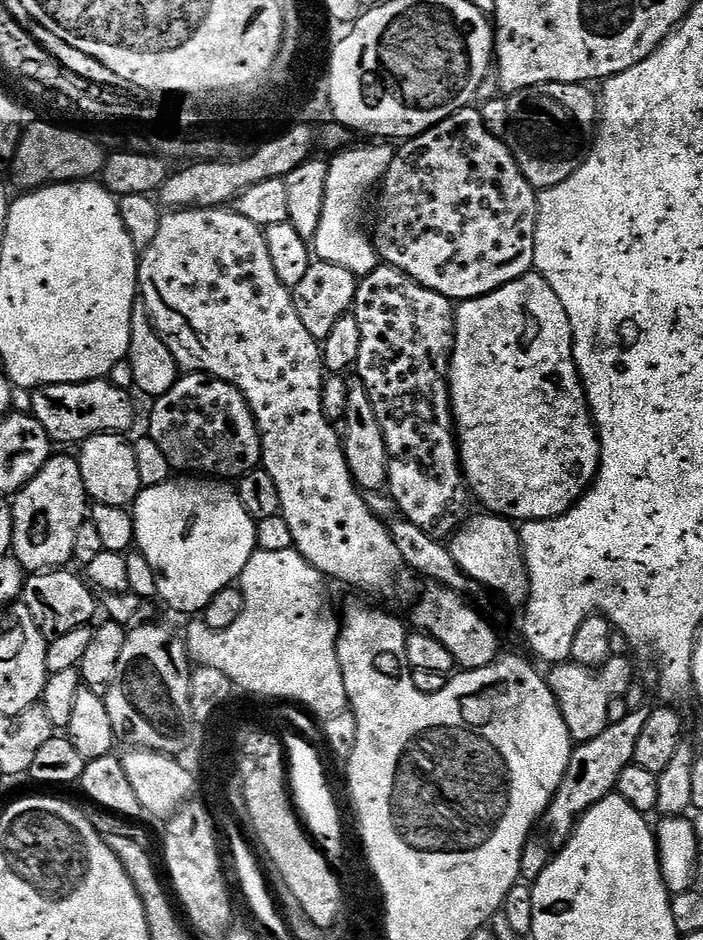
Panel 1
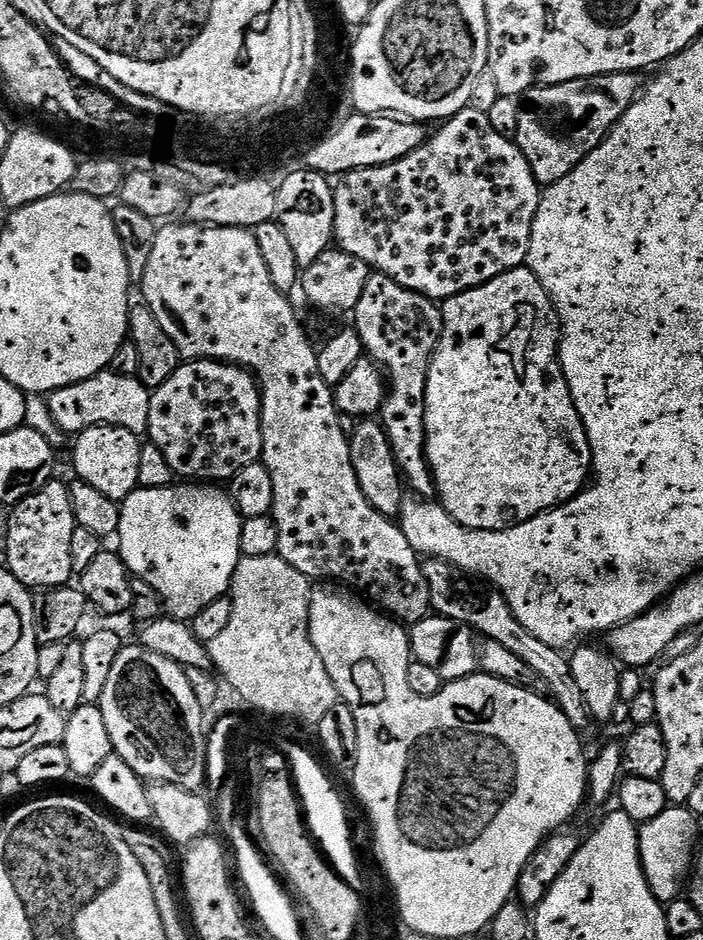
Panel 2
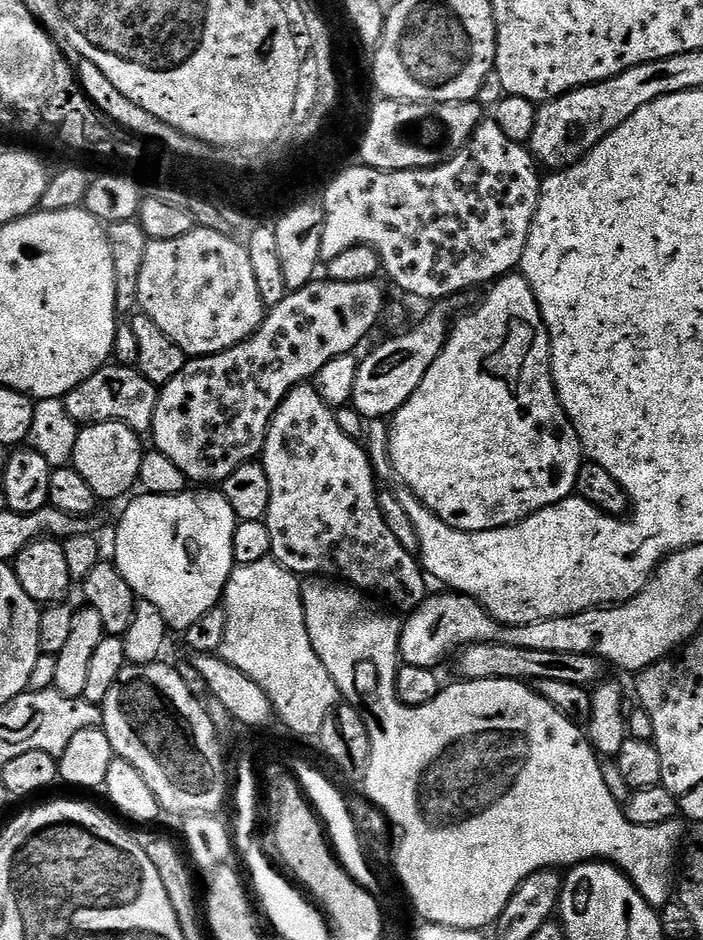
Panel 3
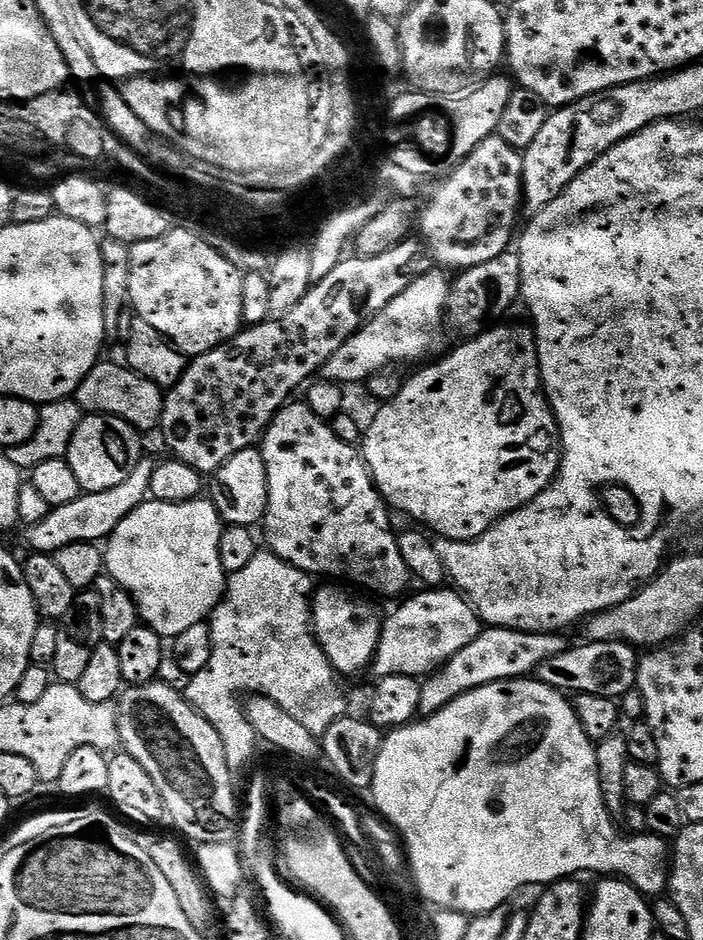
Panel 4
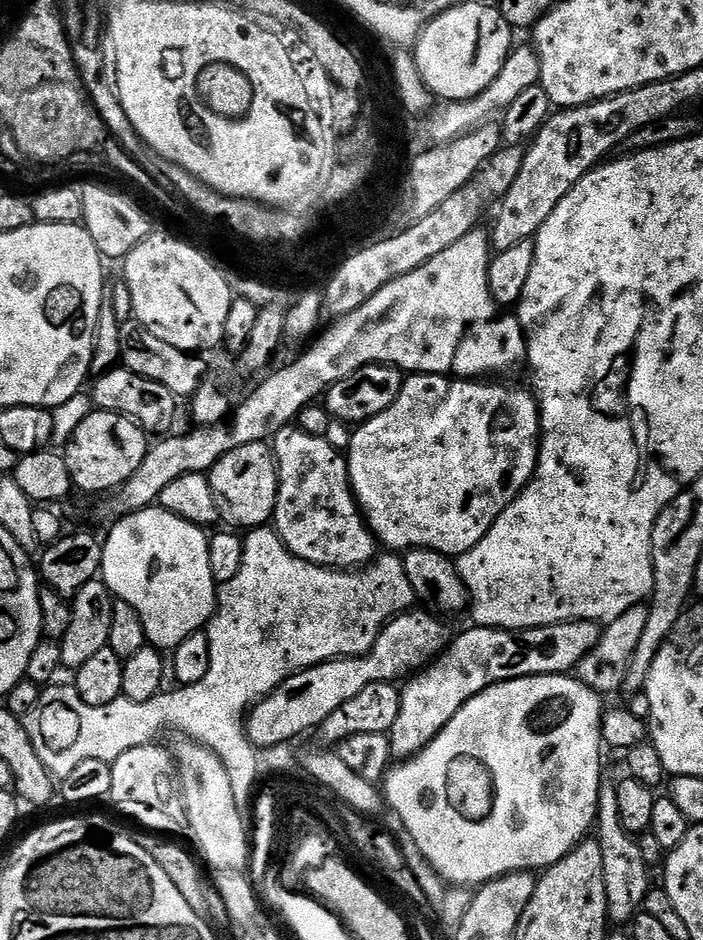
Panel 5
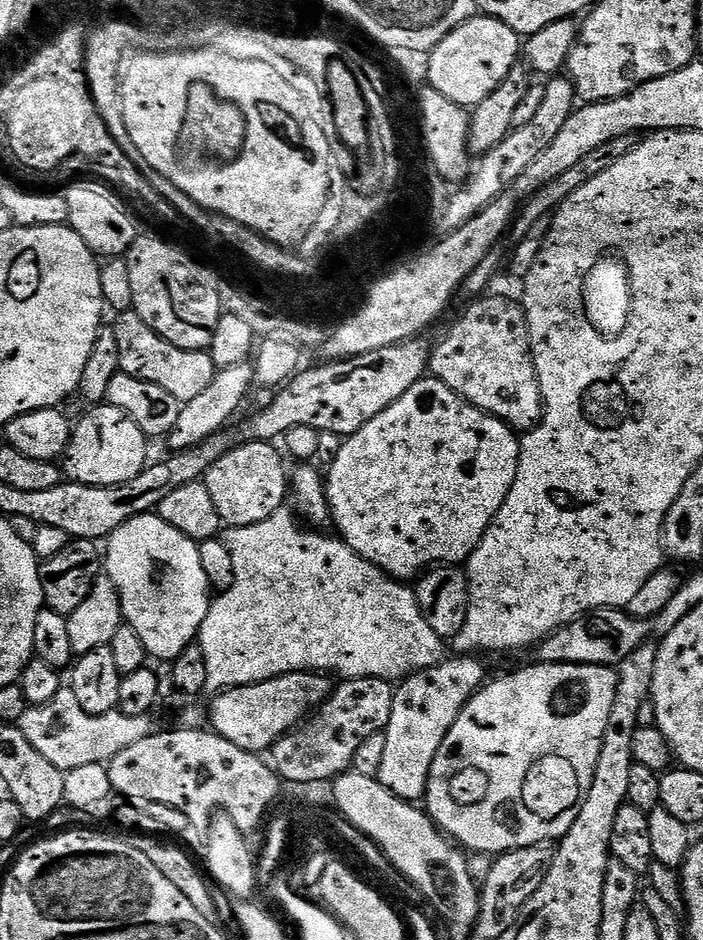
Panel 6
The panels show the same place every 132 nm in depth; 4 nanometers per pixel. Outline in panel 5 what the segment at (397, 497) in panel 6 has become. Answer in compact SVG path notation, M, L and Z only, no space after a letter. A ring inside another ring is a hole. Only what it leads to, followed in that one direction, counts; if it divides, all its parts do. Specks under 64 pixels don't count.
M412 374L405 379L398 398L382 414L370 418L359 425L352 433L352 441L347 450L348 473L352 483L352 493L360 503L360 511L364 513L364 520L368 528L376 536L385 549L396 554L403 554L409 548L429 548L438 550L442 554L459 558L469 552L494 526L494 522L514 502L514 498L530 482L536 469L538 454L540 453L540 406L536 397L527 387L519 388L516 384L500 384L504 382L485 382L480 378L453 378L451 376L425 376Z

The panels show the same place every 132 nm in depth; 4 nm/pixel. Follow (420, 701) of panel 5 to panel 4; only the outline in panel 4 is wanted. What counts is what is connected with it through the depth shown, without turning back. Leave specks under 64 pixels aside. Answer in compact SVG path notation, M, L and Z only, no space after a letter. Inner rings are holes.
M485 627L463 650L458 650L454 658L436 669L421 683L422 700L419 715L433 716L438 710L450 706L454 698L466 694L475 688L493 684L499 680L518 680L528 678L546 658L554 658L554 654L562 654L566 647L563 635L555 632L519 632L513 628Z

